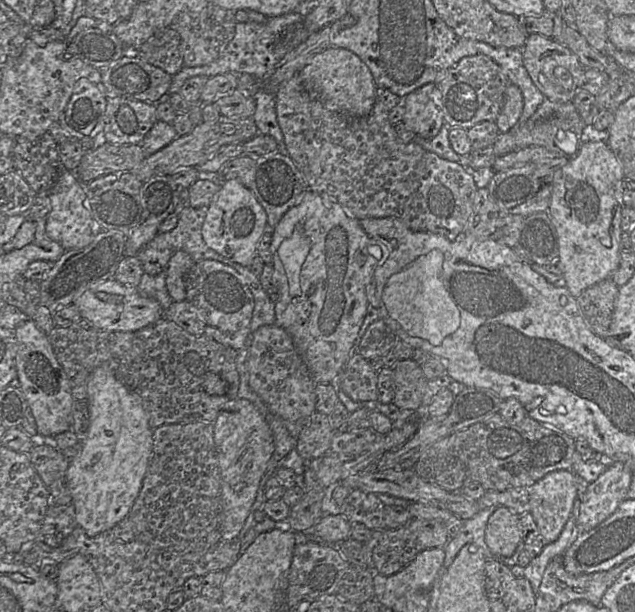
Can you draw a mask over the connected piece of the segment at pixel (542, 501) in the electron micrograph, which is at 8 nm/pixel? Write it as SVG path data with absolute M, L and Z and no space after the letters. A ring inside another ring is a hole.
M557 470L528 487L530 513L545 545L558 539L572 515L579 479L571 470Z

